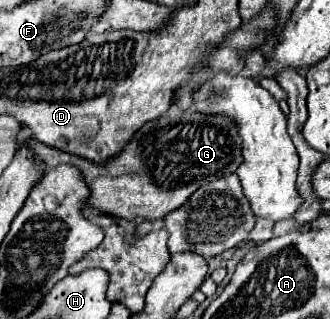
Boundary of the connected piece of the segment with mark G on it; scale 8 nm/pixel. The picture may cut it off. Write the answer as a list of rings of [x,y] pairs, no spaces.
[[[169,109],[159,119],[145,123],[121,155],[101,167],[39,141],[33,141],[31,147],[47,169],[57,163],[73,163],[79,167],[91,189],[89,205],[129,221],[163,221],[165,215],[181,207],[197,187],[235,173],[241,165],[241,137],[237,135],[237,125],[229,117],[183,113],[179,109]]]

